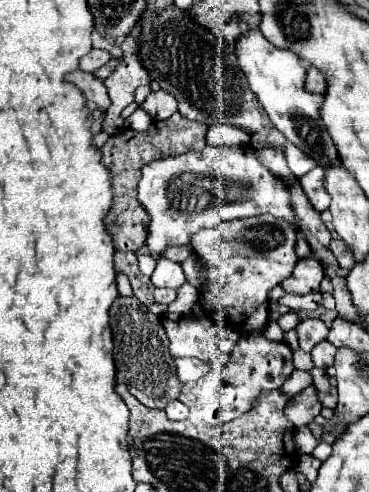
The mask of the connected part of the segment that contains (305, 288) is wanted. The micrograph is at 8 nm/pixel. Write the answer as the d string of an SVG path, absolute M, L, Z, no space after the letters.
M304 258L298 260L292 276L282 282L280 286L290 292L290 294L310 294L310 292L320 292L320 282L324 278L324 266L316 258Z

